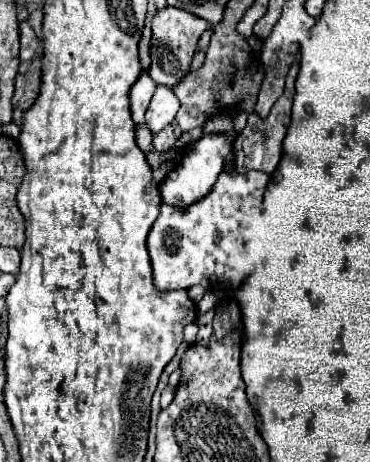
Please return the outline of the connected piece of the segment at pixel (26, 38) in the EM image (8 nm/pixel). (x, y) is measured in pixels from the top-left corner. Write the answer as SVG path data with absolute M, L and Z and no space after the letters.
M28 22L20 24L20 60L28 62L38 48L38 38Z

